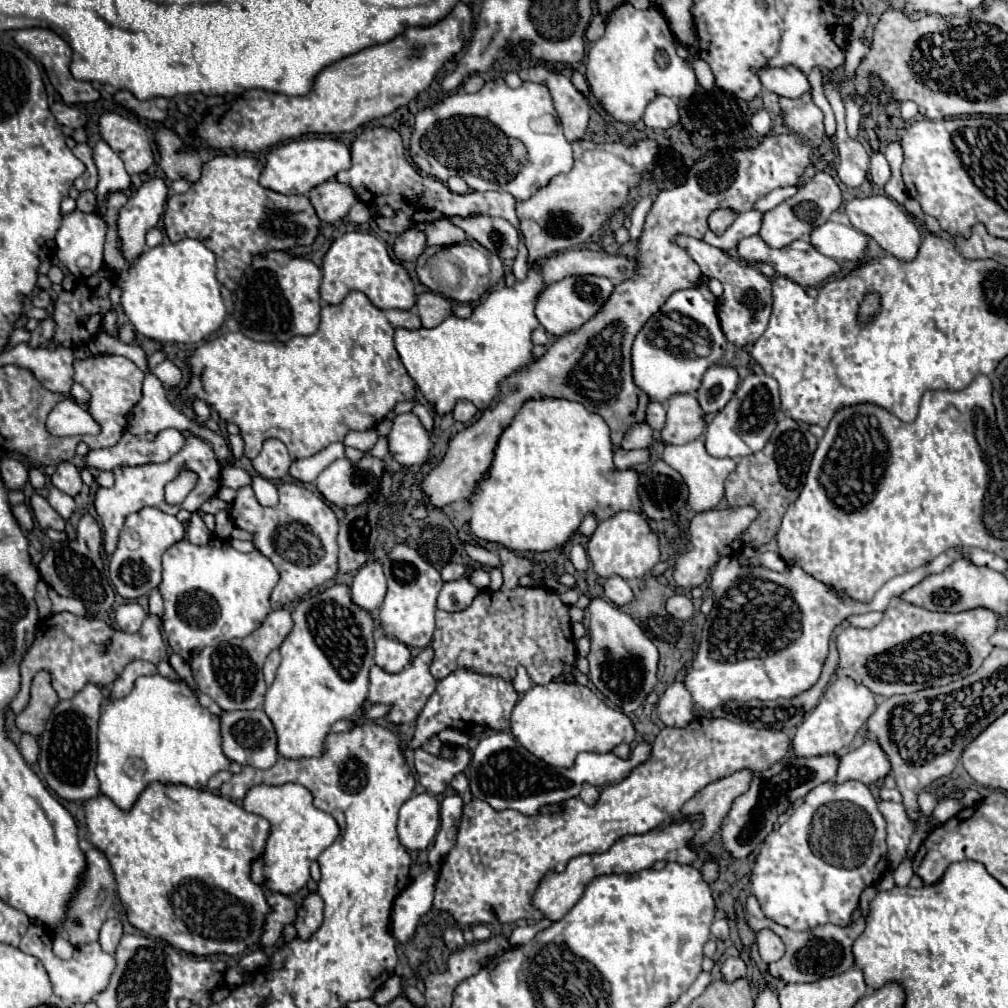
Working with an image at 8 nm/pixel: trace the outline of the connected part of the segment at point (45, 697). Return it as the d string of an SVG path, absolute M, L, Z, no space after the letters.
M42 670L34 676L30 704L22 714L16 716L16 726L22 732L30 732L34 736L40 736L44 732L46 720L56 704L58 704L58 694L50 684L50 674L46 670Z

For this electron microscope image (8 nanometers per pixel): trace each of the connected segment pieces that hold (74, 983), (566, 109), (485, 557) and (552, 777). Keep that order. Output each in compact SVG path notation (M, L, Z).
M32 924L28 928L28 932L26 932L26 936L22 938L18 948L22 952L26 952L26 954L32 954L34 958L38 958L42 962L42 966L46 968L46 974L48 974L48 978L50 978L50 982L54 986L56 996L60 996L64 1000L70 1000L74 1004L86 1004L106 988L106 984L108 984L108 980L110 980L110 976L112 976L112 972L116 968L116 960L114 960L112 954L104 952L98 942L76 948L76 952L74 952L74 956L70 960L60 960L60 958L54 956L50 944L46 944L42 938L50 940L52 932L48 928L44 928L44 926Z
M542 66L520 70L520 78L528 82L544 84L550 90L566 140L568 142L580 140L588 126L590 106L588 106L588 100L574 88L574 84L566 76L550 72Z
M465 543L464 547L465 547L466 553L474 562L479 562L482 565L490 566L492 568L493 567L497 567L497 568L501 567L500 561L499 561L498 566L493 566L495 564L496 557L490 551L488 551L484 548L474 546L469 543Z
M494 732L494 734L480 738L472 754L470 792L474 798L484 800L498 812L510 808L510 810L518 810L524 816L536 816L546 806L562 808L566 800L578 798L584 784L604 786L604 784L612 784L612 782L626 778L630 770L638 766L642 760L648 760L648 756L650 756L650 746L642 742L636 748L632 748L630 758L626 760L614 756L612 752L608 754L582 752L576 758L576 764L572 768L556 768L538 760L534 754L522 748L522 744L518 744L510 734Z

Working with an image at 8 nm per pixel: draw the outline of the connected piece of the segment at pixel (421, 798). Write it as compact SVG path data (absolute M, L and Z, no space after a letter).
M414 794L400 808L398 838L406 850L426 850L440 828L440 804L434 796Z

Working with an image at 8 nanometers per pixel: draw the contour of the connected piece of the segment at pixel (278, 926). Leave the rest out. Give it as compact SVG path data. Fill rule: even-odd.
M278 892L268 894L268 904L272 906L272 912L266 920L266 932L262 934L262 944L274 946L280 940L284 926L296 922L298 904L292 896L284 896L284 894L278 894Z

